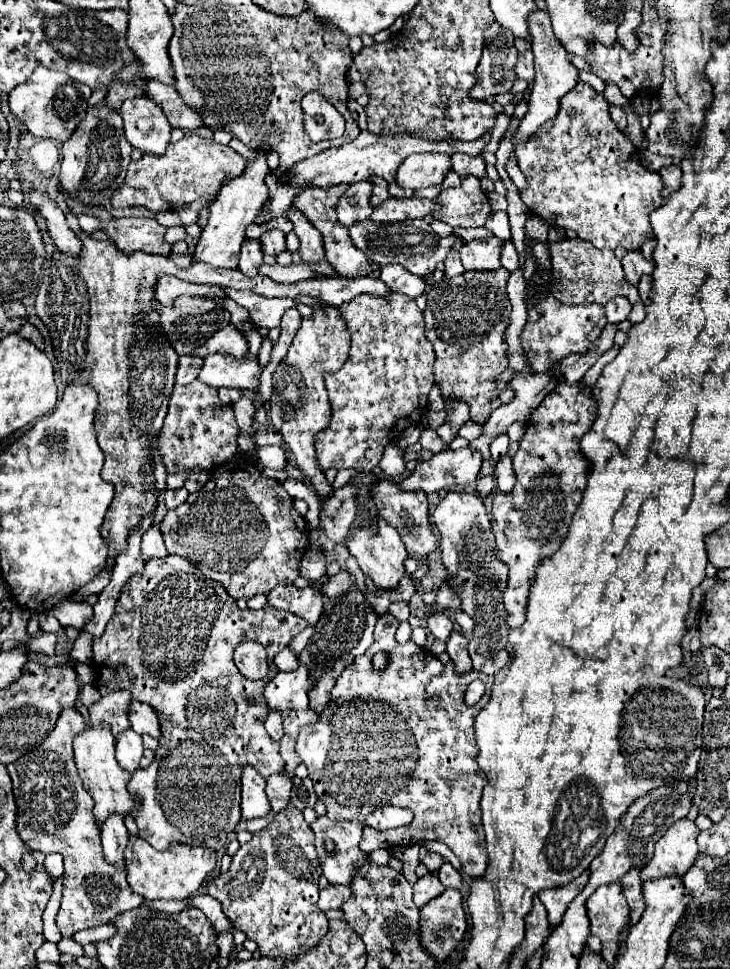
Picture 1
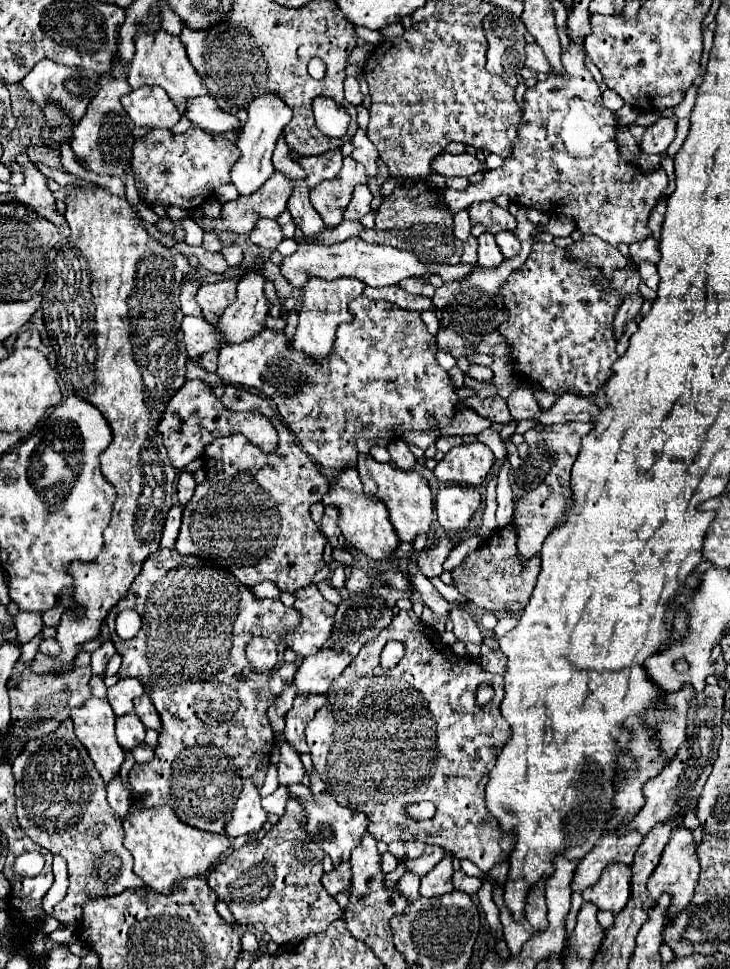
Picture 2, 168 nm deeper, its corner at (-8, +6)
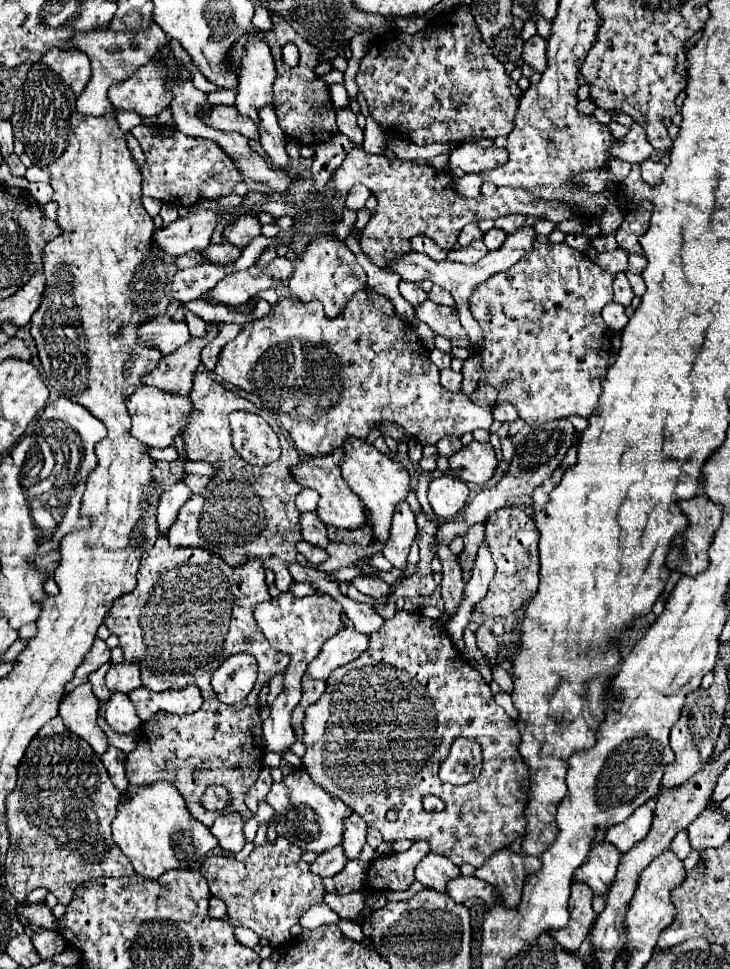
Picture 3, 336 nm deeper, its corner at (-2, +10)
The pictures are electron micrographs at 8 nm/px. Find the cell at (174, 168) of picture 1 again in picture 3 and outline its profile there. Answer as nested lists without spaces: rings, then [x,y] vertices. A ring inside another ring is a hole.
[[[137,125],[131,129],[131,133],[145,153],[145,165],[141,167],[141,173],[143,195],[147,197],[159,199],[163,203],[191,207],[201,199],[231,195],[233,187],[243,181],[229,155],[225,155],[225,151],[211,139],[189,137],[167,125]]]

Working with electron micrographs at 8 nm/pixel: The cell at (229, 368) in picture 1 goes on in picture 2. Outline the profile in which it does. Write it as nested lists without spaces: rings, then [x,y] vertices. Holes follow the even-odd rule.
[[[365,295],[353,299],[349,305],[353,321],[337,327],[337,339],[331,355],[311,359],[309,355],[303,355],[303,351],[295,351],[285,333],[275,333],[265,327],[253,339],[239,345],[221,347],[217,375],[227,385],[235,383],[253,387],[267,395],[277,405],[287,427],[295,433],[303,451],[327,469],[355,467],[359,453],[369,453],[371,445],[386,447],[391,441],[399,439],[403,431],[437,431],[439,437],[463,437],[477,435],[491,427],[487,417],[481,417],[457,397],[455,385],[451,383],[447,371],[435,359],[435,337],[429,335],[417,311],[407,311],[389,301],[375,301]]]

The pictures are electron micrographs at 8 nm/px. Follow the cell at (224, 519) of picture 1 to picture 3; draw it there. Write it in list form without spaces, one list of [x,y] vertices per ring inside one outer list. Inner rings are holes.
[[[199,373],[193,379],[191,395],[195,413],[189,421],[189,427],[183,435],[185,451],[191,461],[205,461],[213,465],[217,471],[209,479],[203,493],[193,495],[189,503],[179,511],[177,521],[167,533],[167,539],[173,547],[199,547],[213,551],[227,565],[239,567],[243,561],[261,559],[265,569],[275,573],[275,585],[281,593],[289,591],[295,579],[289,573],[289,565],[295,563],[297,543],[303,541],[299,517],[301,513],[295,507],[297,493],[303,491],[303,485],[293,479],[293,467],[303,459],[299,451],[289,443],[287,435],[281,431],[281,425],[275,427],[283,453],[275,463],[265,467],[249,465],[243,457],[239,457],[231,443],[231,427],[229,413],[235,409],[259,411],[251,401],[241,399],[233,391],[227,391],[221,383],[213,381],[207,373]]]

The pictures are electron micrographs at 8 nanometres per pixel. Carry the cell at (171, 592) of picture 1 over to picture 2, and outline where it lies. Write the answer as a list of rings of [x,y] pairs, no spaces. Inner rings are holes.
[[[159,549],[155,555],[149,555],[143,563],[143,569],[139,573],[139,577],[135,579],[135,583],[129,587],[127,591],[127,599],[121,599],[119,605],[115,609],[111,609],[111,615],[107,617],[107,625],[109,625],[109,631],[111,631],[111,641],[115,645],[115,649],[121,653],[123,657],[123,665],[119,669],[119,677],[135,677],[143,683],[145,691],[149,693],[151,701],[155,703],[159,715],[161,715],[161,723],[163,723],[163,729],[159,733],[159,739],[157,739],[157,745],[155,745],[155,757],[149,761],[149,763],[135,763],[133,769],[129,771],[129,783],[133,787],[133,791],[137,795],[141,795],[143,803],[145,805],[169,805],[175,809],[175,813],[179,815],[181,821],[197,827],[197,829],[203,829],[203,831],[209,831],[209,833],[223,833],[223,825],[221,825],[221,815],[225,815],[225,819],[229,819],[231,811],[233,811],[233,803],[235,803],[235,797],[241,793],[241,787],[243,787],[243,781],[245,779],[253,779],[254,784],[261,788],[265,777],[267,775],[267,767],[269,765],[269,755],[273,751],[273,745],[275,745],[275,735],[273,735],[273,729],[269,725],[269,719],[265,717],[265,711],[267,711],[267,705],[269,705],[269,675],[267,673],[257,673],[253,671],[253,667],[249,667],[247,663],[247,657],[245,657],[245,647],[247,643],[253,639],[253,637],[269,637],[277,643],[277,653],[279,653],[279,663],[283,663],[283,653],[285,653],[285,645],[279,643],[279,631],[285,631],[289,627],[295,627],[299,625],[299,615],[285,607],[279,599],[259,599],[253,595],[253,591],[249,587],[245,587],[243,583],[239,583],[229,571],[223,571],[221,567],[215,567],[215,563],[211,561],[205,561],[205,559],[197,559],[193,555],[179,555],[177,551],[173,549]],[[123,609],[133,609],[141,615],[141,631],[133,637],[133,639],[119,639],[117,633],[115,633],[115,617],[119,611]],[[235,675],[243,675],[245,681],[231,681]]]

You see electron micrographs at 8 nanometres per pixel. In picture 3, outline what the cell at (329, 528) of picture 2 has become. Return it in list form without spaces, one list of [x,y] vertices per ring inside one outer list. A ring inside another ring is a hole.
[[[307,511],[301,515],[301,533],[303,533],[303,539],[315,547],[321,547],[325,549],[329,539],[327,539],[327,527],[325,523],[317,517],[315,511]]]

